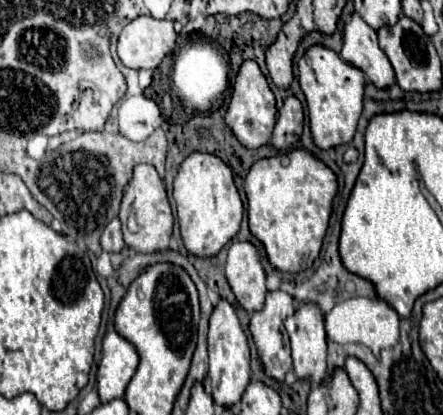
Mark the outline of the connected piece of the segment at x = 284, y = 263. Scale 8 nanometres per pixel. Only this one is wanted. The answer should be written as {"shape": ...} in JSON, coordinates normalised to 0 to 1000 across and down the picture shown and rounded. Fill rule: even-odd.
{"shape":[[[659,361],[573,390],[551,434],[551,458],[560,477],[564,559],[596,588],[614,646],[655,660],[700,646],[722,612],[749,482],[763,458],[754,414],[691,361]]]}

